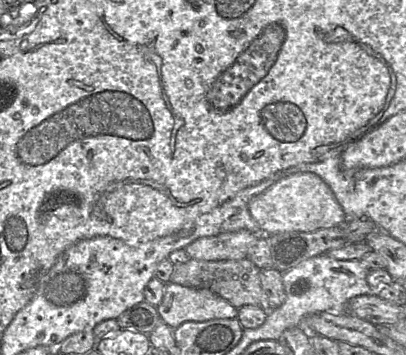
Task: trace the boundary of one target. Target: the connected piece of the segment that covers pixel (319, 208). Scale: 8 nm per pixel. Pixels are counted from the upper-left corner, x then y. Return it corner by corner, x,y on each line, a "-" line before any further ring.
295,173
283,177
252,197
248,209
263,235
284,232
308,232
343,226
347,217
330,187
317,174

